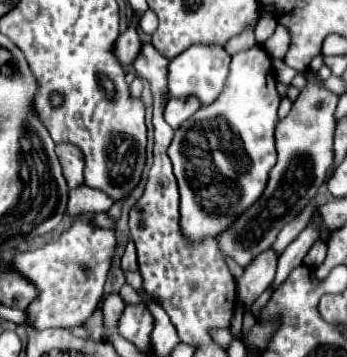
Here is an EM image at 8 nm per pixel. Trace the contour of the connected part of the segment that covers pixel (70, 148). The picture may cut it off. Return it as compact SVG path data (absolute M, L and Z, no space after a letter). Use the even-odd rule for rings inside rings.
M56 144L56 154L62 166L62 174L70 188L78 188L84 184L84 154L74 144Z

